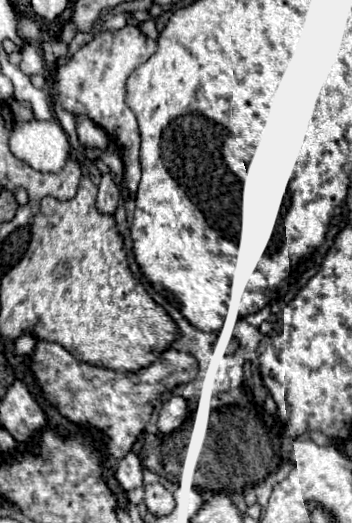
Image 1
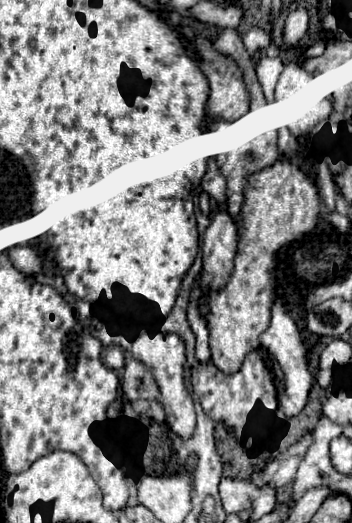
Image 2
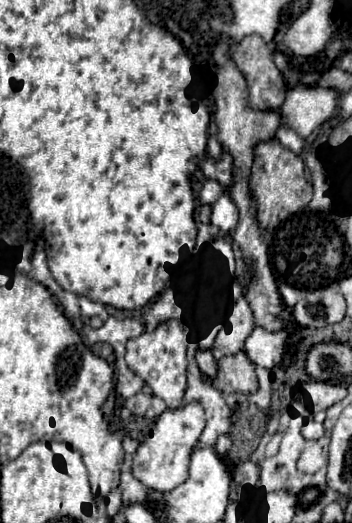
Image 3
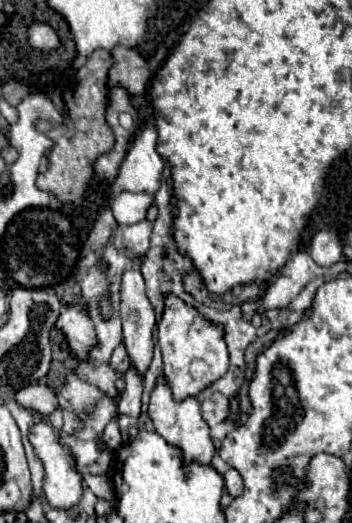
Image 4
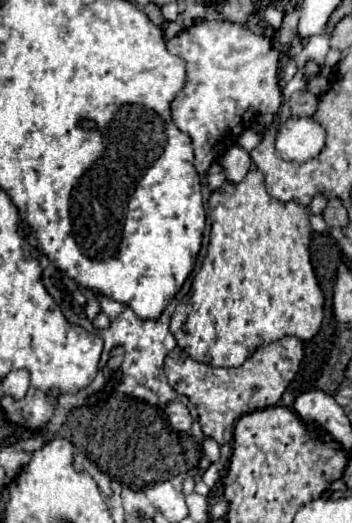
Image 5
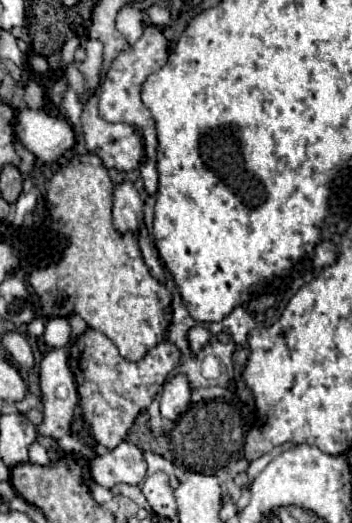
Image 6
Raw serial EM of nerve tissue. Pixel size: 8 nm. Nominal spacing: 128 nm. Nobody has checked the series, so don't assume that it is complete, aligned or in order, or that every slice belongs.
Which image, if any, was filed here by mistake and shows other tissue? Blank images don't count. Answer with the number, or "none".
none

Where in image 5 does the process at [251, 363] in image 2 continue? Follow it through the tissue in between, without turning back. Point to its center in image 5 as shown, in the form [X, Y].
[223, 395]

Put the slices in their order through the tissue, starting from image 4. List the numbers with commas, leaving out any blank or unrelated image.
4, 3, 2, 6, 1, 5

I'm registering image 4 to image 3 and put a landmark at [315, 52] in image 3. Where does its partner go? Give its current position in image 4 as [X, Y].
[40, 55]

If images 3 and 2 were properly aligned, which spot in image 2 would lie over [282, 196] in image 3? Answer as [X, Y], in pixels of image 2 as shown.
[292, 209]

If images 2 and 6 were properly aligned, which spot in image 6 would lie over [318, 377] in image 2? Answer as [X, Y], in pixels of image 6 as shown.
[39, 363]

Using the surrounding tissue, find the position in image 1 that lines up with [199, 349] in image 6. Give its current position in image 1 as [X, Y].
[202, 357]

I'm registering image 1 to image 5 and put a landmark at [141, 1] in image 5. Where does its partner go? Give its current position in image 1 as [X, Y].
[182, 0]

